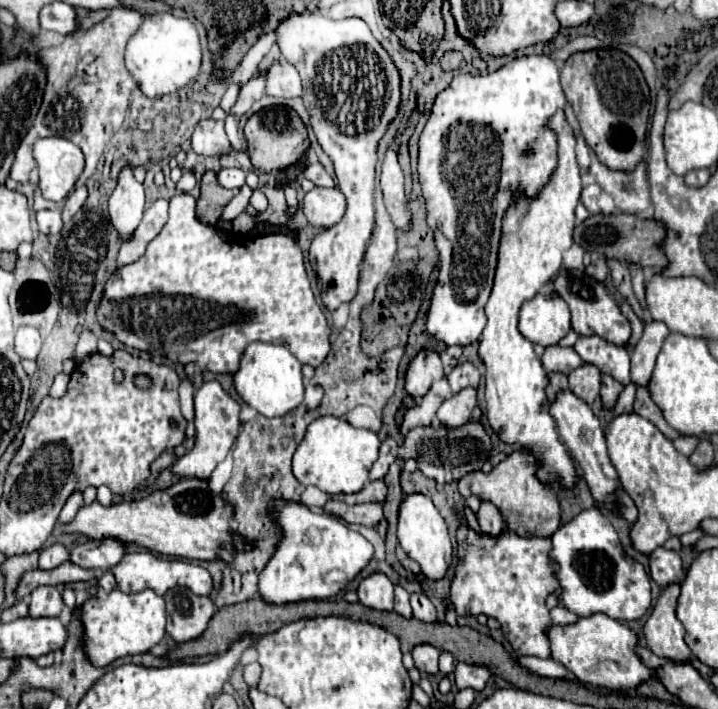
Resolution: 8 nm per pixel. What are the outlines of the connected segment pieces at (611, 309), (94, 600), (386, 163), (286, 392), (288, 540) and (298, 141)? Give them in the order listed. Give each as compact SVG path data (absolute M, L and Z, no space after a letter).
M563 269L553 281L553 285L557 295L563 297L565 303L569 305L571 327L579 335L599 335L607 343L613 343L617 347L627 347L631 339L631 323L619 311L619 305L609 297L605 285L601 285L599 281L595 281L593 277L587 277L583 271L577 271L577 269Z
M117 587L109 593L89 597L79 607L83 625L81 647L95 667L107 667L111 661L127 655L139 655L157 645L165 635L165 603L151 589L141 593L123 593Z
M387 149L381 163L381 191L385 207L399 231L409 229L409 211L407 211L407 199L403 193L403 173L397 163L395 149Z
M251 343L241 355L239 371L233 375L233 383L239 397L265 417L279 417L289 413L303 401L301 363L285 345Z
M271 501L271 513L279 517L279 525L283 525L283 541L275 551L275 557L269 561L267 569L259 575L259 593L261 599L269 605L287 605L301 603L309 599L327 599L337 595L373 557L371 543L353 529L347 529L343 523L329 515L319 515L307 509L305 505L295 505L293 501Z
M267 107L261 109L259 113L253 113L245 127L245 139L249 143L249 157L251 163L257 171L277 171L293 165L307 149L309 149L309 139L307 139L307 127L299 119L299 115L291 107Z

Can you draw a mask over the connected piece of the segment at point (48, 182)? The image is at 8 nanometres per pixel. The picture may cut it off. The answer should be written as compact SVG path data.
M47 137L35 141L33 157L37 161L43 197L49 201L65 199L83 173L85 161L81 149L63 137Z

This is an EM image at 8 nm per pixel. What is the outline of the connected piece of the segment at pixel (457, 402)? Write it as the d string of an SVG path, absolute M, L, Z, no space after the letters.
M465 387L459 393L455 393L451 399L443 401L443 405L437 411L437 421L451 427L463 425L471 417L475 405L477 405L477 389Z

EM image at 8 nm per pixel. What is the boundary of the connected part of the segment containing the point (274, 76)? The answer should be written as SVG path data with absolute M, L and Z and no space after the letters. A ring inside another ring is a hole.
M273 63L267 79L267 95L273 97L301 97L301 77L289 63Z

